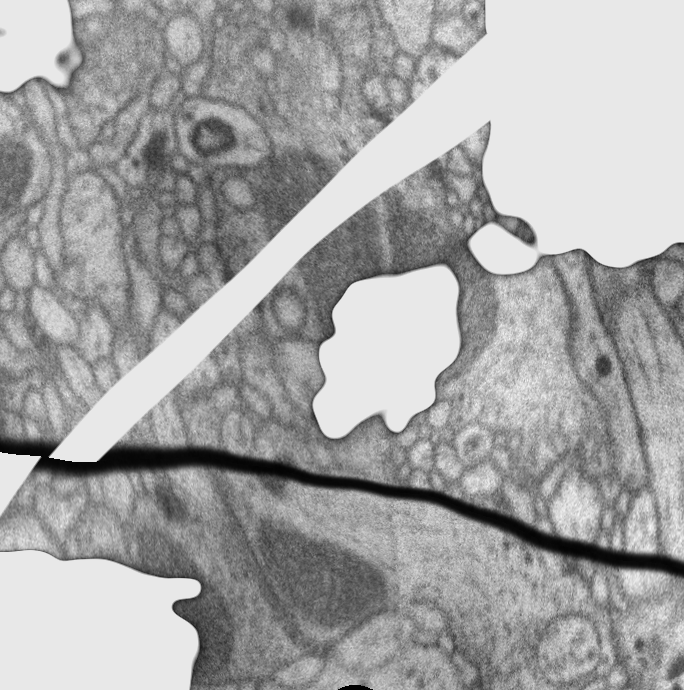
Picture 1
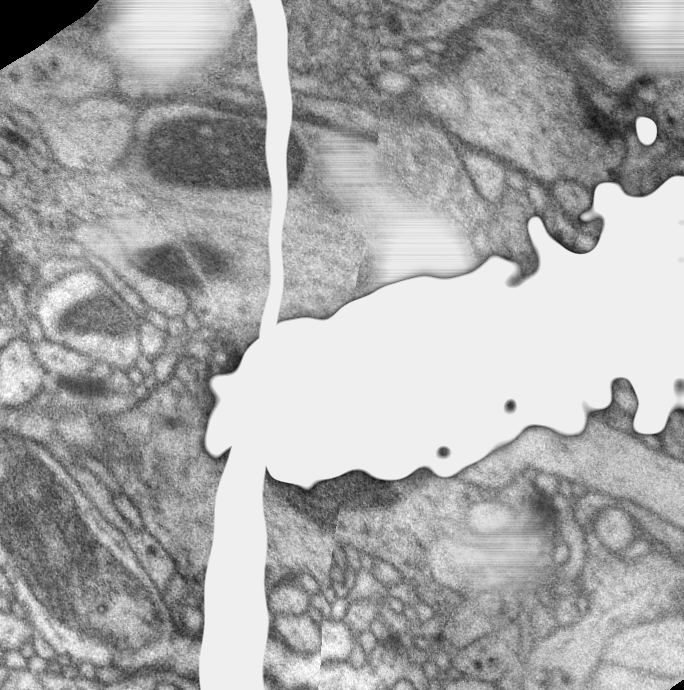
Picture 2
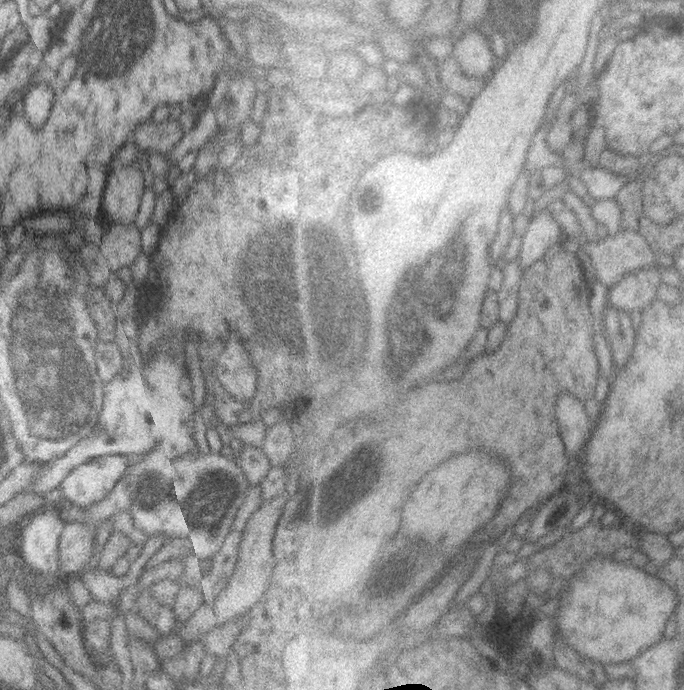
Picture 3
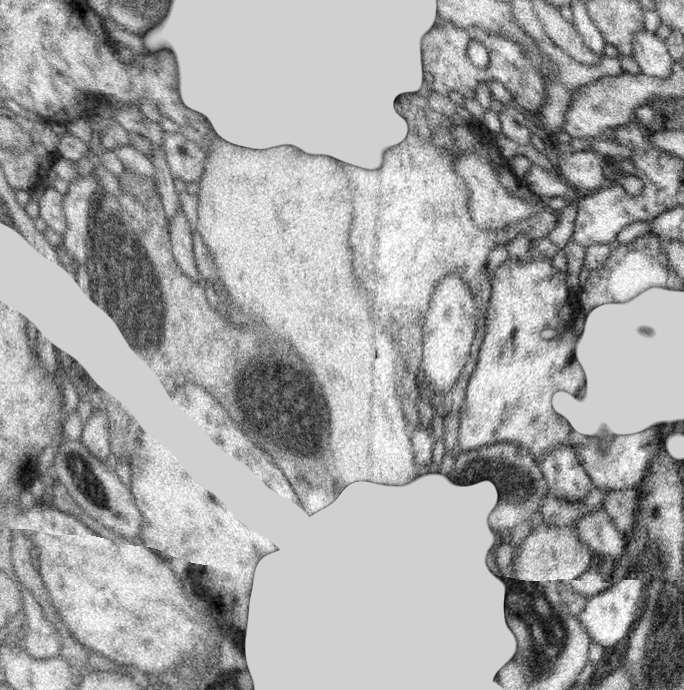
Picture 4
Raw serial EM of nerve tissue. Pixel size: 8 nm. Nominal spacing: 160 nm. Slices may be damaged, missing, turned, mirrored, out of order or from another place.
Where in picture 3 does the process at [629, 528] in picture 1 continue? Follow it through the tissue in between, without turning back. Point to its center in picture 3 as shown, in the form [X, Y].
[38, 538]

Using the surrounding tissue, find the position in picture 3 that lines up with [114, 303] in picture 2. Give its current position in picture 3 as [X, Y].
[223, 512]

